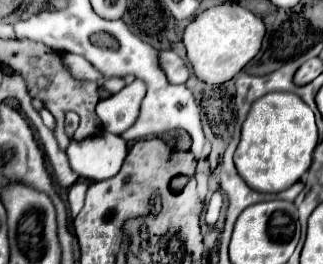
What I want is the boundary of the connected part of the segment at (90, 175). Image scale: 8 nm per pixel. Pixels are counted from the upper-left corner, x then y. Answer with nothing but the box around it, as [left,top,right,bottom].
[67,133,127,181]

